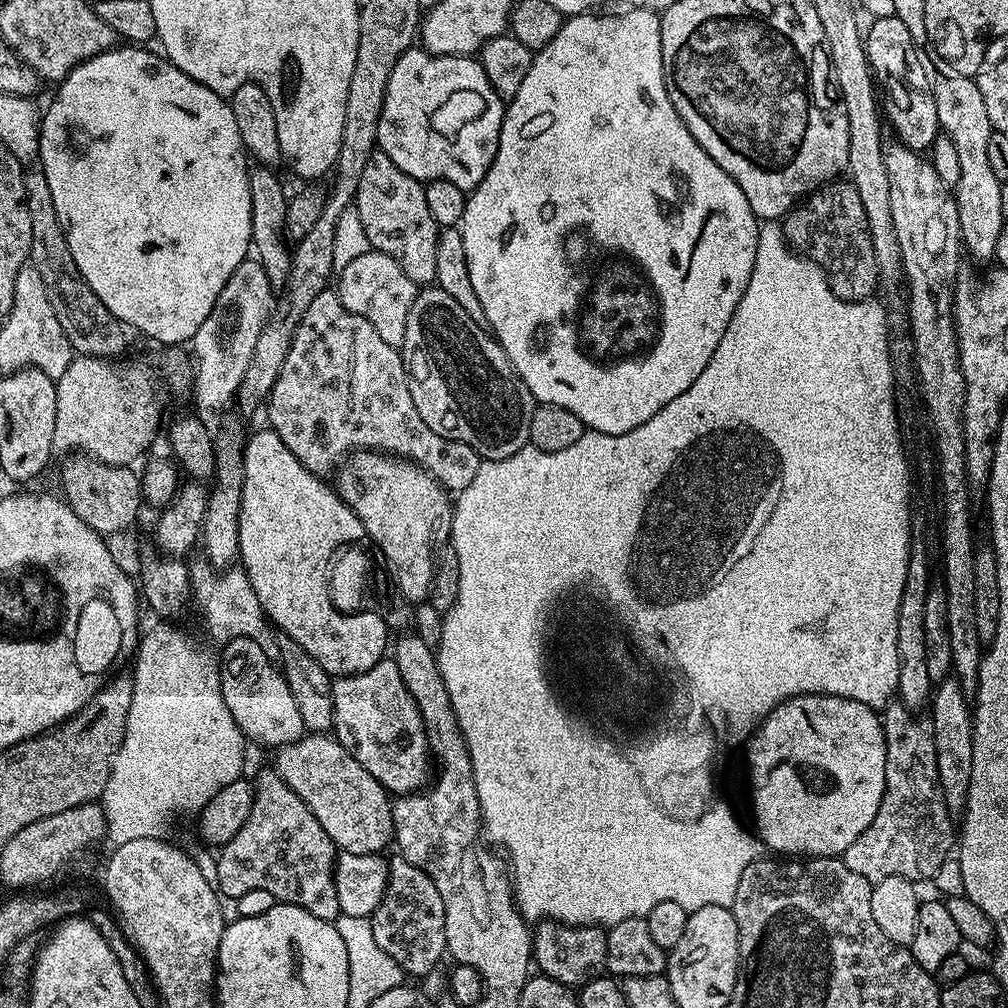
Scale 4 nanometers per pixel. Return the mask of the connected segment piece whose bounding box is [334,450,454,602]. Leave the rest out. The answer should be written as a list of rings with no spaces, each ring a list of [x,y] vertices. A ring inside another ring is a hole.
[[[371,450],[349,455],[335,476],[335,491],[352,507],[373,545],[384,555],[396,591],[413,602],[427,601],[432,591],[436,540],[445,539],[452,530],[454,504],[449,493],[412,461]]]

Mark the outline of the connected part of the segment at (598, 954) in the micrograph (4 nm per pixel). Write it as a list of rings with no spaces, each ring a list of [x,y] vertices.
[[[545,920],[532,932],[532,959],[543,975],[560,984],[583,986],[605,971],[606,932],[600,926],[571,926]]]

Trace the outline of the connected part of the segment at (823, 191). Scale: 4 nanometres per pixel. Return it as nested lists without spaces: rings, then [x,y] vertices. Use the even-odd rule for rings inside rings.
[[[851,182],[840,183],[821,184],[783,217],[784,238],[789,248],[813,260],[824,271],[835,296],[843,300],[866,300],[880,284],[880,271],[862,198],[858,198],[858,190]]]

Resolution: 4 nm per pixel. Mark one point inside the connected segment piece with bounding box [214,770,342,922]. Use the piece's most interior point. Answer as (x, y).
(280, 848)

